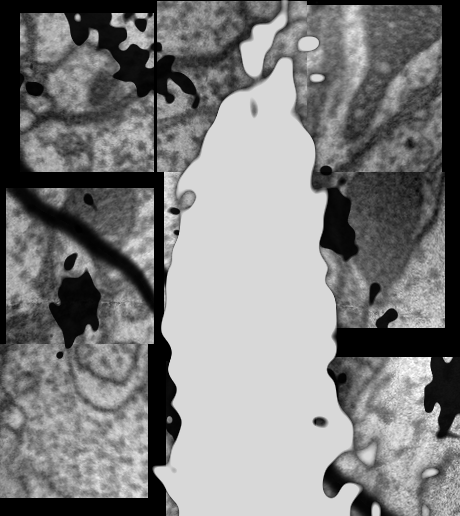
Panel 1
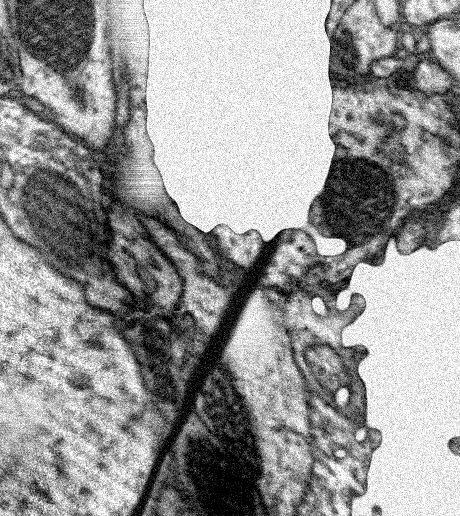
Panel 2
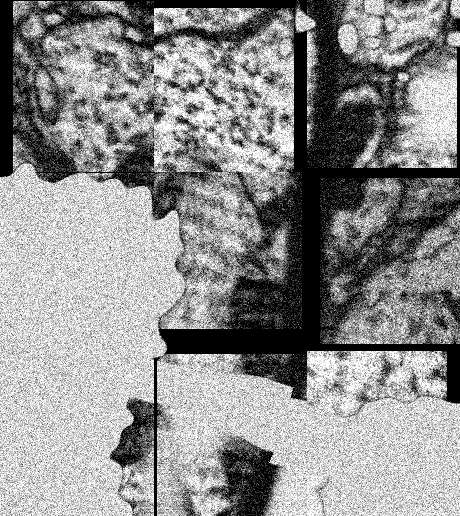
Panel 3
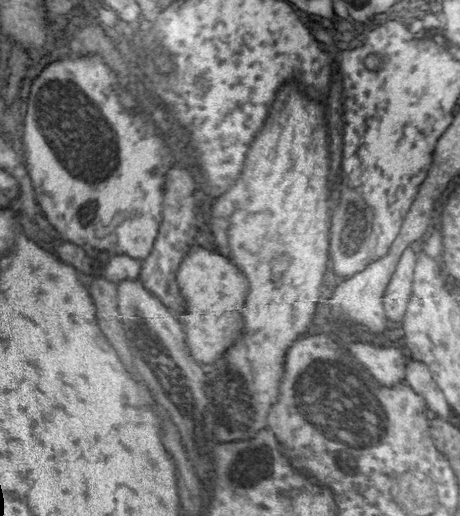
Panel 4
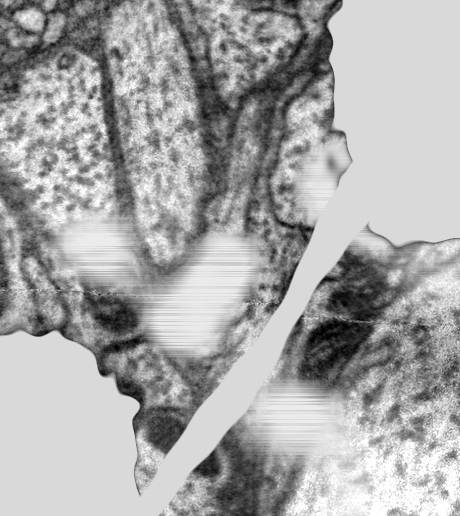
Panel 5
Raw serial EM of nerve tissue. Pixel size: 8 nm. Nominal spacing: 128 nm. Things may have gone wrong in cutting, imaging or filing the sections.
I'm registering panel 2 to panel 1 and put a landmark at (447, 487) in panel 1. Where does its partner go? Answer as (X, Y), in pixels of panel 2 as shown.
(35, 452)

